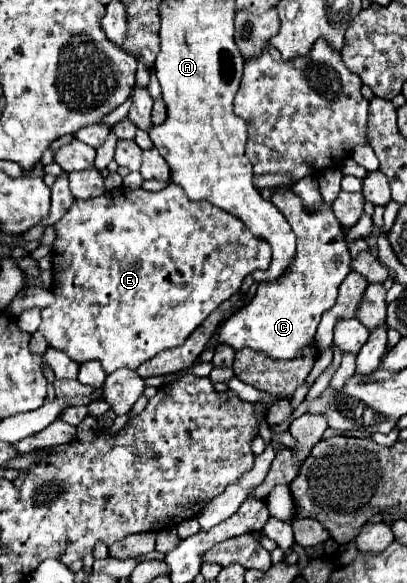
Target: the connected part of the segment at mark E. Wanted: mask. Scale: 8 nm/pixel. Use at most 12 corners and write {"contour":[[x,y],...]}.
{"contour":[[159,192],[73,200],[39,332],[135,370],[271,262]]}

